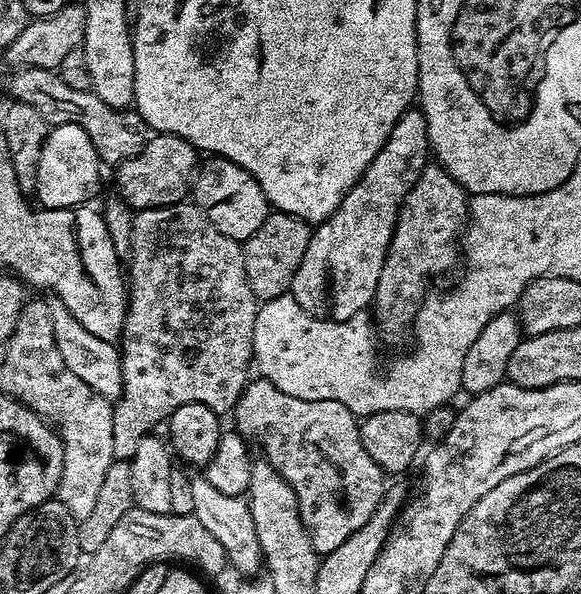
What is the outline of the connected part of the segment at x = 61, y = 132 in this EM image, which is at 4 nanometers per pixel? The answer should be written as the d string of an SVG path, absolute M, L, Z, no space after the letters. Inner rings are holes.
M77 124L50 127L47 131L47 139L43 141L41 156L35 165L33 197L45 210L84 205L99 182L99 169L101 163L93 148L93 142L81 128L77 128Z

